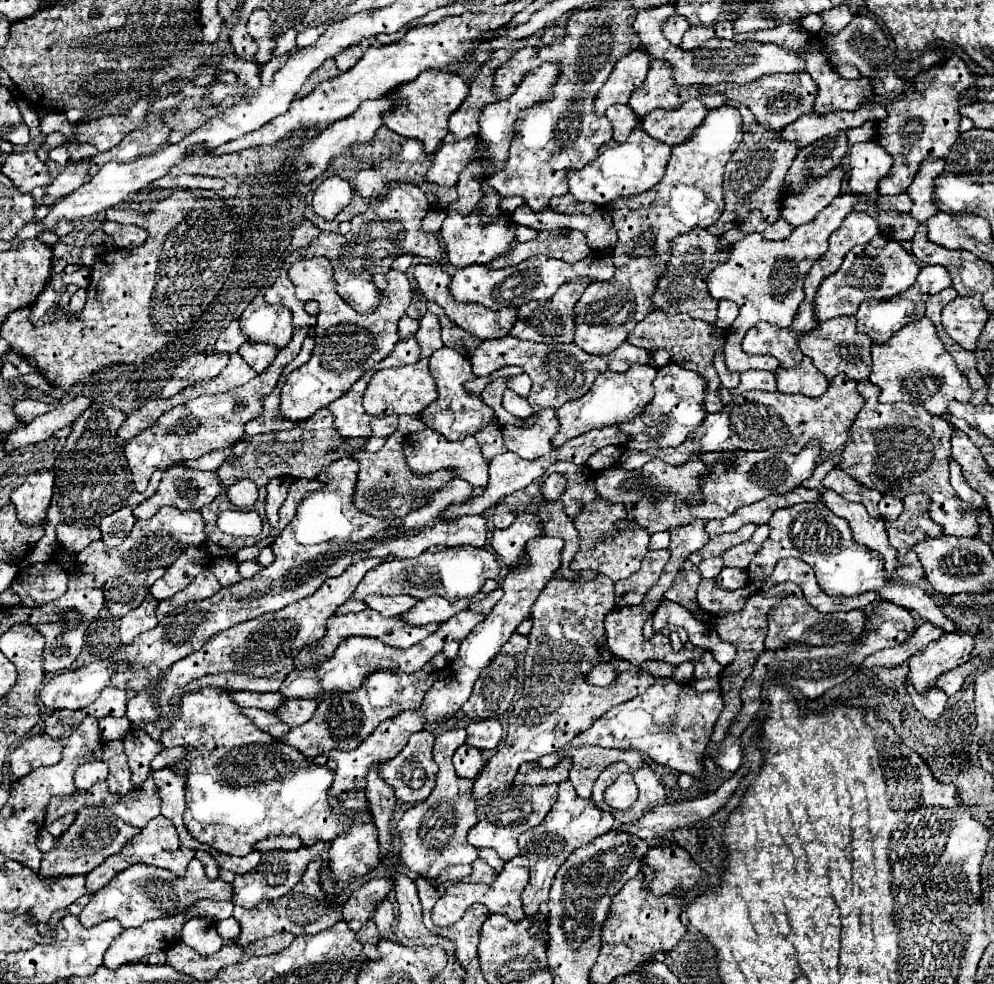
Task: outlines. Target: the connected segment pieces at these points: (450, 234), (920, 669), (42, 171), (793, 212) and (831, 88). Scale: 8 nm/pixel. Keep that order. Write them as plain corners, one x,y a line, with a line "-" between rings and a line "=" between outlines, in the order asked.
476,209
472,215
446,213
440,235
444,241
444,251
446,251
452,267
460,269
460,267
466,267
472,263
490,263
496,257
508,253
508,249
516,243
516,227
518,225
510,217
498,215
486,225
482,225
480,219
482,219
482,209
=
968,631
944,633
938,641
928,643
924,649
908,659
908,681
912,681
918,693
928,693
928,689
942,673
964,665
972,649
974,639
968,635
=
34,151
10,153
2,165
2,173
22,191
30,193
36,187
46,187
50,179
48,167
38,159
=
838,165
826,177
820,177
816,181
808,179
808,187
802,193
784,195
782,201
784,219
794,227
812,223
818,211
822,211
826,205
832,203
834,197
840,195
842,179
844,179
844,169
842,165
=
810,49
806,71
818,85
818,99
814,101
814,109
818,113
824,113
826,109
856,111
860,105
870,105
870,101
876,101
872,81
866,77
852,81
840,77
824,59
824,55
818,53
818,49

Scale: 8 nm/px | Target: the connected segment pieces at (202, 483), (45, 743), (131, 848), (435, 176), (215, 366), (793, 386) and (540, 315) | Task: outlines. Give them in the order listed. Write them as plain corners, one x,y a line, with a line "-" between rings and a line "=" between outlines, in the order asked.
176,463
176,465
172,465
164,471
164,477
160,481
158,491
150,499
146,499
144,503
136,505
132,511
134,511
136,519
148,519
164,505
170,505
170,507
176,507
176,509
182,509
182,511
186,511
186,509
198,511
204,505
212,503
218,495
222,495
222,493
228,495
228,491
230,491
230,487
220,485
220,477
216,477
216,471
200,471
200,469
192,469
184,463
=
34,735
10,755
10,769
20,779
38,767
56,765
60,757
62,757
62,741
=
160,815
160,817
152,819
152,821
142,829
142,833
140,833
136,839
128,841
120,853
108,857
102,865
98,865
92,873
88,873
86,885
88,885
88,891
94,895
98,889
102,889
104,885
108,885
108,881
110,881
116,873
128,869
128,867
134,865
134,863
146,863
146,865
162,867
162,869
168,869
168,871
172,871
172,873
178,873
178,875
182,873
182,875
184,875
184,869
186,869
188,861
190,861
194,855
196,855
196,849
188,849
188,847
180,845
180,839
176,837
176,827
172,825
172,821
168,821
166,817
=
468,137
456,143
444,143
434,157
432,169
426,179
438,185
456,185
460,171
476,157
476,137
=
214,353
214,355
192,355
184,361
180,361
173,373
176,373
168,385
160,391
160,397
168,399
176,395
178,391
194,385
196,381
216,377
224,367
228,365
228,355
226,353
=
804,357
802,365
794,369
780,369
776,373
780,393
802,393
806,397
820,397
828,389
828,379
=
570,281
558,289
558,293
550,301
530,301
518,309
518,321
510,329
510,335
522,341
534,343
570,343
572,341
572,321
574,321
574,305
588,287
590,281

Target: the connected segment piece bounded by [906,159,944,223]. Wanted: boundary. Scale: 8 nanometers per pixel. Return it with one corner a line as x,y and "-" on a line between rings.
926,159
926,161
922,161
914,183
906,191
914,199
910,215
920,223
924,223
928,217
938,213
938,207
934,203
934,181
943,169
944,159

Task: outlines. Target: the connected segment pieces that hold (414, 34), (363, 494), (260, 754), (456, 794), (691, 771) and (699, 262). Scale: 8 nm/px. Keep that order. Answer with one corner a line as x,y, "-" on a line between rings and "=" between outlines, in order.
471,11
462,13
461,15
446,16
440,23
436,25
420,25
420,27
412,27
408,29
408,33
390,45
384,47
370,47
364,57
346,73
322,81
314,87
314,91
302,99
294,99
290,109
268,121
268,125
262,125
260,129
224,143
216,149
192,149
192,155
212,155
212,157
220,157
220,155
228,155
228,153
240,153
244,149
250,147
260,147
260,145
276,145
280,141
284,141
286,137
298,133
298,129
302,131
322,131
328,125
332,125
334,121
340,121
348,115
352,115
364,101
368,99
380,99
384,97
384,93
390,93
392,89
396,89
402,83
408,83
412,79
416,79
420,75
420,71
432,67
432,69
446,69
452,63
458,63
464,59
464,55
473,46
473,40
480,33
495,30
503,26
506,20
503,15
481,14
477,15
=
396,431
386,439
386,445
380,451
370,453
370,457
360,463
358,485
356,485
356,493
354,493
354,505
364,513
374,513
376,517
400,517
400,515
416,509
418,505
422,505
422,501
416,501
416,499
424,491
440,489
450,479
452,479
450,471
438,471
438,473
432,473
424,479
412,475
412,471
406,463
404,451
402,451
402,433
=
198,689
198,691
192,691
192,693
186,693
180,701
180,711
178,711
178,717
174,719
174,723
162,733
162,745
180,745
180,747
186,747
188,753
176,761
176,763
170,763
170,767
176,769
176,773
184,775
186,777
186,813
184,813
184,823
188,827
188,831
202,843
208,843
212,849
220,851
220,853
228,853
228,855
238,855
238,857
244,857
248,853
252,853
254,845
270,835
298,835
302,839
304,845
314,845
318,841
334,841
340,833
346,833
348,829
352,829
354,825
354,815
356,813
364,813
364,815
370,815
370,805
368,805
368,799
366,799
366,789
362,791
348,791
344,793
344,799
342,797
328,797
328,789
334,781
334,773
326,767
326,765
314,765
310,763
302,753
298,753
298,749
282,743
280,739
274,739
270,733
264,733
260,729
256,729
256,725
252,725
252,719
244,717
242,709
238,703
234,703
234,699
230,697
228,691
218,691
218,689
=
454,729
436,737
434,751
432,751
434,761
440,767
436,775
436,787
432,789
430,797
424,803
408,811
412,813
412,819
404,815
396,827
400,835
398,863
402,863
408,871
416,875
424,873
424,877
432,881
432,887
438,887
438,877
446,867
468,865
478,859
478,849
466,841
468,829
476,825
476,803
472,799
474,781
460,779
452,765
452,755
464,741
466,741
464,729
=
660,677
648,687
644,695
634,697
624,705
616,705
604,713
604,717
598,717
590,729
578,733
564,749
558,751
558,755
564,757
568,747
582,745
636,749
646,753
652,761
658,761
678,773
692,775
700,781
700,785
704,785
704,751
722,707
724,701
718,691
696,693
688,683
684,685
676,683
672,677
=
692,229
690,233
676,237
670,245
670,261
666,265
666,273
660,275
656,293
652,295
652,303
656,305
656,309
664,313
688,313
692,319
714,323
718,301
708,293
706,275
716,265
724,263
728,255
728,245
720,237
710,235
706,229

